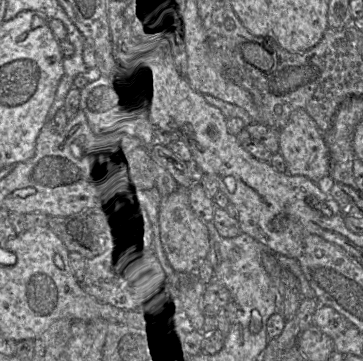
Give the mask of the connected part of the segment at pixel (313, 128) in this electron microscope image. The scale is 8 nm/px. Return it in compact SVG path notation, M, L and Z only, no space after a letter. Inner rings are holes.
M295 110L289 118L287 125L280 130L280 148L279 152L284 157L287 173L303 175L320 187L332 181L329 177L330 155L327 144L324 140L324 134L318 128L314 119L304 110Z

